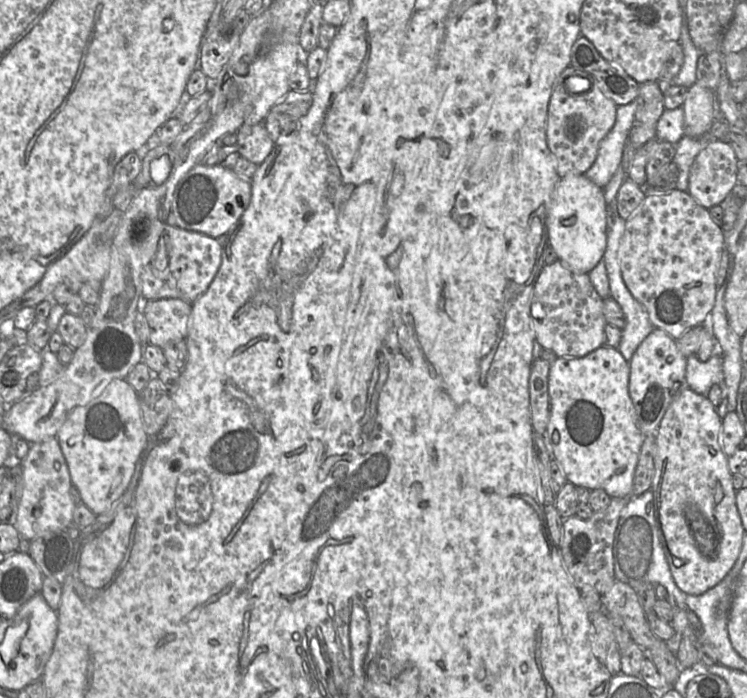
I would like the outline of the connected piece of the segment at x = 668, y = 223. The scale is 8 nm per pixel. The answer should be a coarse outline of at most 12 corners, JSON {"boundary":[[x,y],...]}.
{"boundary":[[687,191],[646,195],[620,240],[654,328],[708,322],[725,232]]}

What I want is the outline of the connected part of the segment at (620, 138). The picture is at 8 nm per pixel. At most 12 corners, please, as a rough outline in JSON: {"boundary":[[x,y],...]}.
{"boundary":[[636,102],[617,107],[615,123],[584,173],[602,189],[622,161]]}

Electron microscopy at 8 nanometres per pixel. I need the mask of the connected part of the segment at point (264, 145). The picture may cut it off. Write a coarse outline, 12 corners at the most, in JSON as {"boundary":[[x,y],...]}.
{"boundary":[[263,123],[236,132],[241,157],[260,165],[274,148]]}

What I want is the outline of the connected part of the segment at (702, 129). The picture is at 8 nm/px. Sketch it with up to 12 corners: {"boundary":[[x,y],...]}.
{"boundary":[[695,83],[681,108],[684,134],[700,137],[714,123],[715,92]]}

